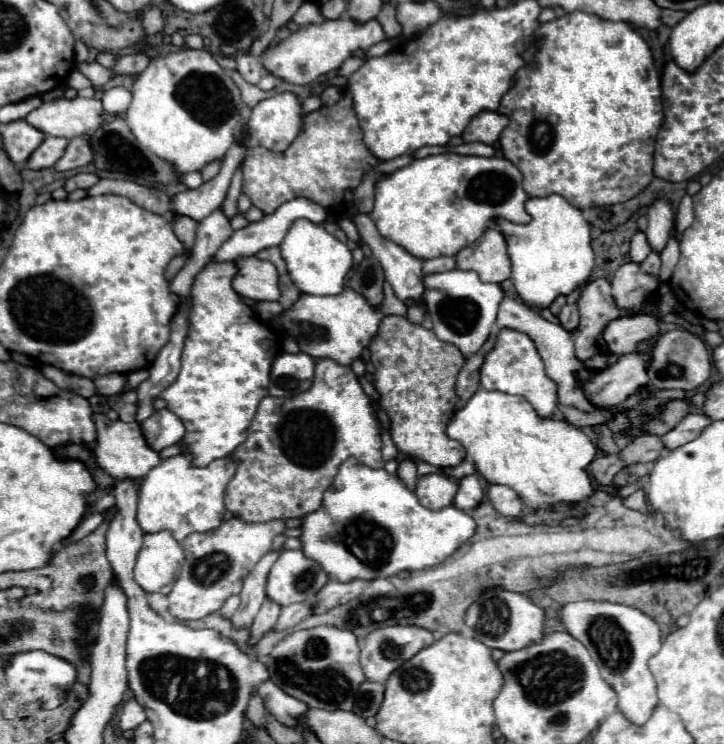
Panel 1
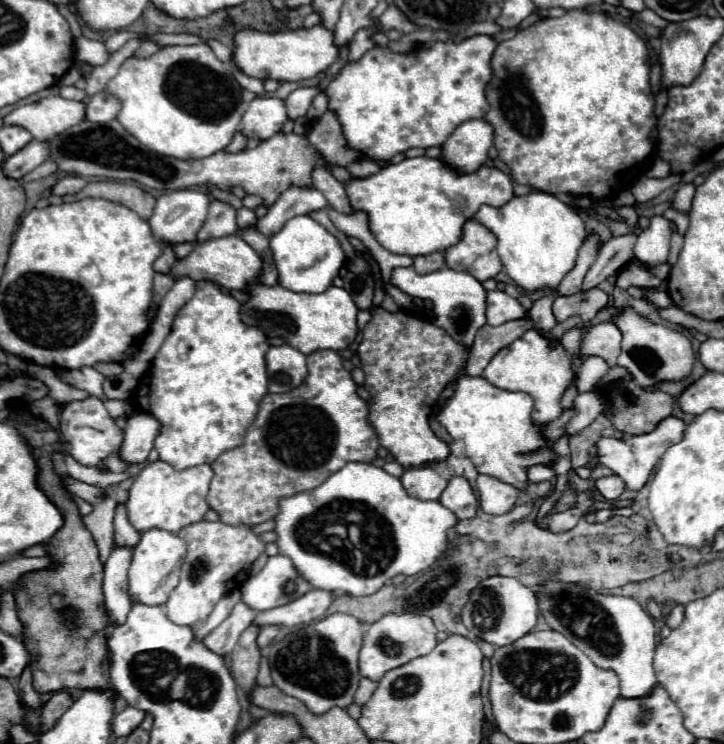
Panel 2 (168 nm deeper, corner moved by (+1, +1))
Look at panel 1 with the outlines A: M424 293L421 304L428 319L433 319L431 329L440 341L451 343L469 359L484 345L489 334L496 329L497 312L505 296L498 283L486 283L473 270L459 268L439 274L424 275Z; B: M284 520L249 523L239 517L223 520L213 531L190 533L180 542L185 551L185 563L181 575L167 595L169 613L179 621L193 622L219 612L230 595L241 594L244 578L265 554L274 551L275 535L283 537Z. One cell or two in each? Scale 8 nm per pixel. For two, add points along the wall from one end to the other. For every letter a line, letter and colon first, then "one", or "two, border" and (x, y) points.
A: one
B: one

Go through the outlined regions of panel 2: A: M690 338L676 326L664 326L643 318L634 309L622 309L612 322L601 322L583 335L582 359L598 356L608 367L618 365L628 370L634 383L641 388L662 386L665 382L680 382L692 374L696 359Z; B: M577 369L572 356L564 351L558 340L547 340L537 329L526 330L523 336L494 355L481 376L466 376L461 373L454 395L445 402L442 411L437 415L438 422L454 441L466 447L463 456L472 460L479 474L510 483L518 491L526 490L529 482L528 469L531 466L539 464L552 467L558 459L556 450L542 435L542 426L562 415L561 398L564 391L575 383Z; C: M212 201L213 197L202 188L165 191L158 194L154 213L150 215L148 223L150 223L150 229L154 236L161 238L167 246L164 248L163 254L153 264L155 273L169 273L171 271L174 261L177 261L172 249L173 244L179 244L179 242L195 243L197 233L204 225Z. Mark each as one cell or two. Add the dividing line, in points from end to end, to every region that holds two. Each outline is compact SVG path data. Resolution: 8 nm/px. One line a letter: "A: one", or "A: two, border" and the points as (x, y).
A: two, border (613, 321), (622, 335), (617, 362)
B: two, border (481, 377), (500, 388), (524, 391), (532, 402), (531, 419), (541, 426)
C: one

